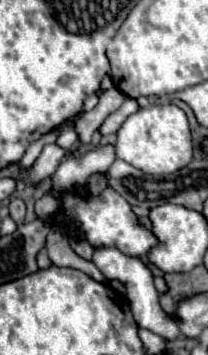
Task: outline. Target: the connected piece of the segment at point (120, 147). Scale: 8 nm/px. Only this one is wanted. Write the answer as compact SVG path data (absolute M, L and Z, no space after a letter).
M174 104L140 108L128 116L116 134L116 158L146 174L172 174L192 160L192 138L186 114Z

